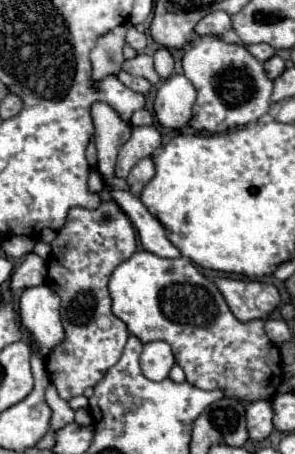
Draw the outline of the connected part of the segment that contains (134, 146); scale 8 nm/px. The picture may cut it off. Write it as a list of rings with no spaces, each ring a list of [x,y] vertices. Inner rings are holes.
[[[154,125],[132,127],[130,139],[120,147],[116,161],[116,175],[128,177],[130,169],[144,157],[152,157],[162,145],[162,135]]]

